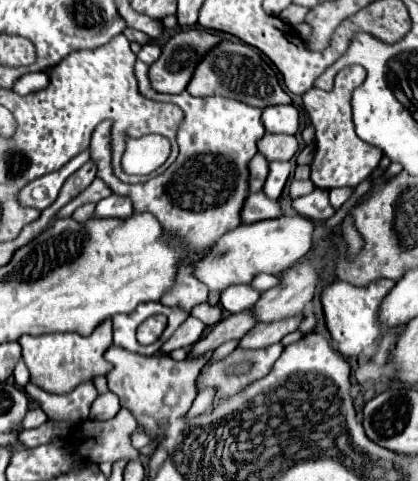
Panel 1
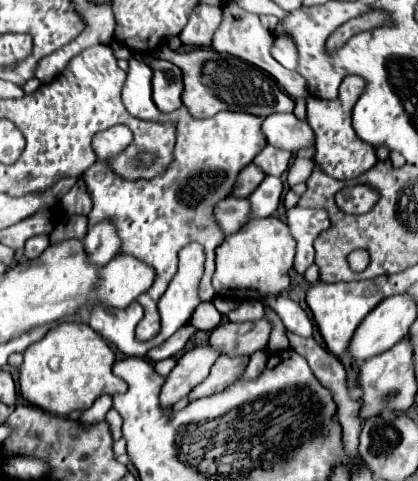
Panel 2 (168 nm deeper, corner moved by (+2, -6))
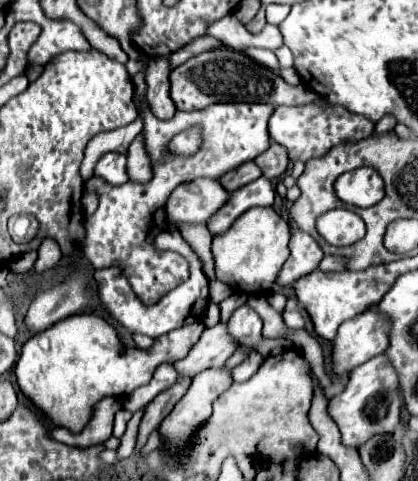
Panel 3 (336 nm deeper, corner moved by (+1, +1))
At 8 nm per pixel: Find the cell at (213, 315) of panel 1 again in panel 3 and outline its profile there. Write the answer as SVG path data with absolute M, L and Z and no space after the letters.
M209 303L209 305L207 305L203 323L205 323L207 327L213 327L213 325L219 323L219 305L217 305L217 303Z

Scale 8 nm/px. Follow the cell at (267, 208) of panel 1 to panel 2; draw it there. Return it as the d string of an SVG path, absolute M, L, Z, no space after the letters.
M226 196L224 200L220 200L220 204L216 204L214 216L216 224L220 224L220 230L224 234L234 234L246 224L250 216L250 204L248 200Z

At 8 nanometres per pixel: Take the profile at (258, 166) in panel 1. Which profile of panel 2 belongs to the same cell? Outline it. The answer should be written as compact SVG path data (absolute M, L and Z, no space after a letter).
M248 164L240 174L238 174L238 180L232 188L232 196L236 198L248 198L258 186L260 182L264 180L264 172L260 168L256 168L254 164Z

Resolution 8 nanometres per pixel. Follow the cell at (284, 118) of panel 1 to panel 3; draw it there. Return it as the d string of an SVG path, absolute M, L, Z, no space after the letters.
M309 103L303 107L277 107L269 117L269 135L273 141L283 145L289 153L291 161L307 161L311 157L325 155L329 147L339 145L341 137L353 137L353 141L365 139L373 133L373 123L365 121L365 117L357 117L349 113L345 107L337 105L333 109L317 109L317 105Z

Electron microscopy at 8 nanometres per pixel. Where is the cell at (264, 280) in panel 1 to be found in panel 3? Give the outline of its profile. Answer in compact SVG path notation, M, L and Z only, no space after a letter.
M283 311L283 321L285 321L287 329L303 329L305 327L305 321L299 311Z

